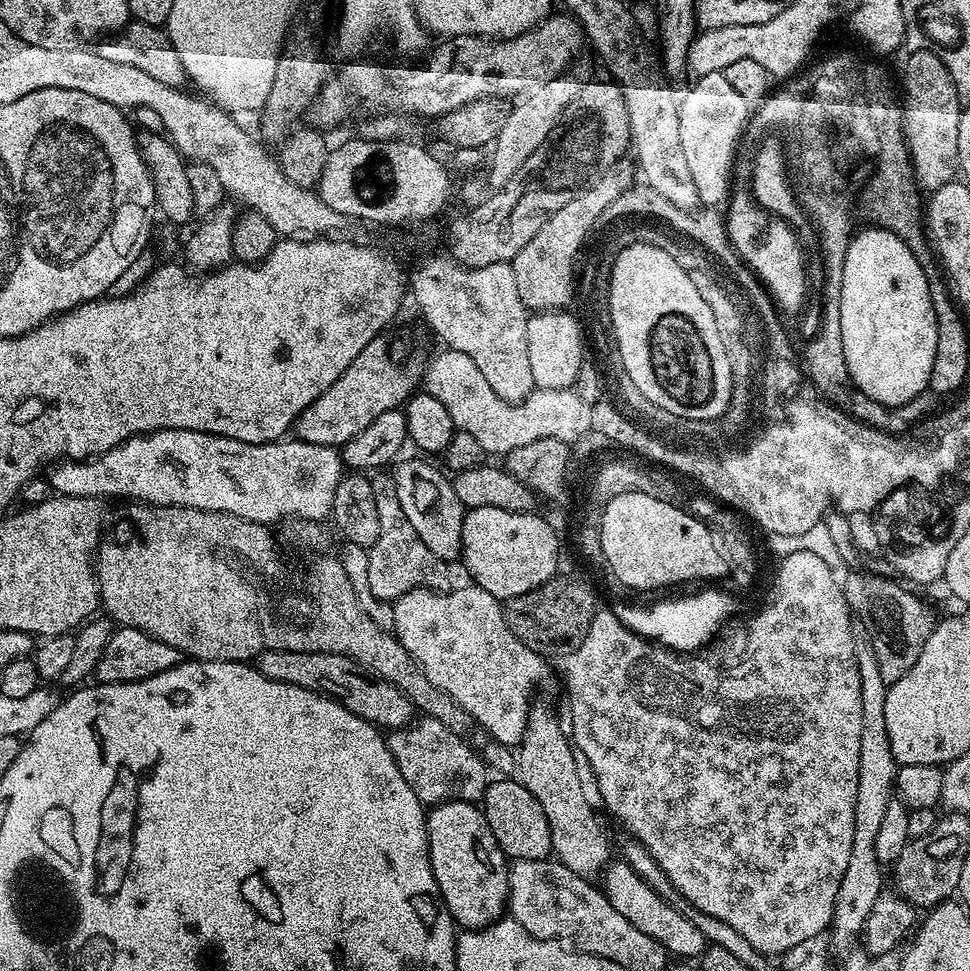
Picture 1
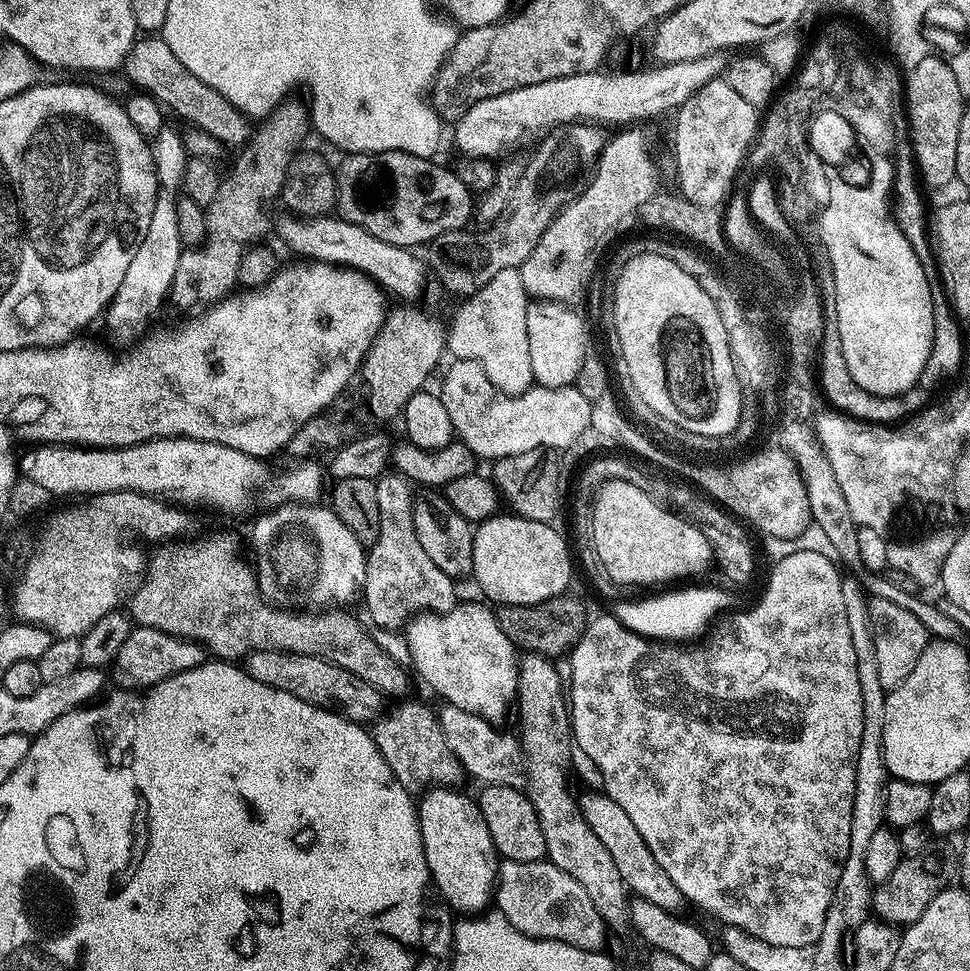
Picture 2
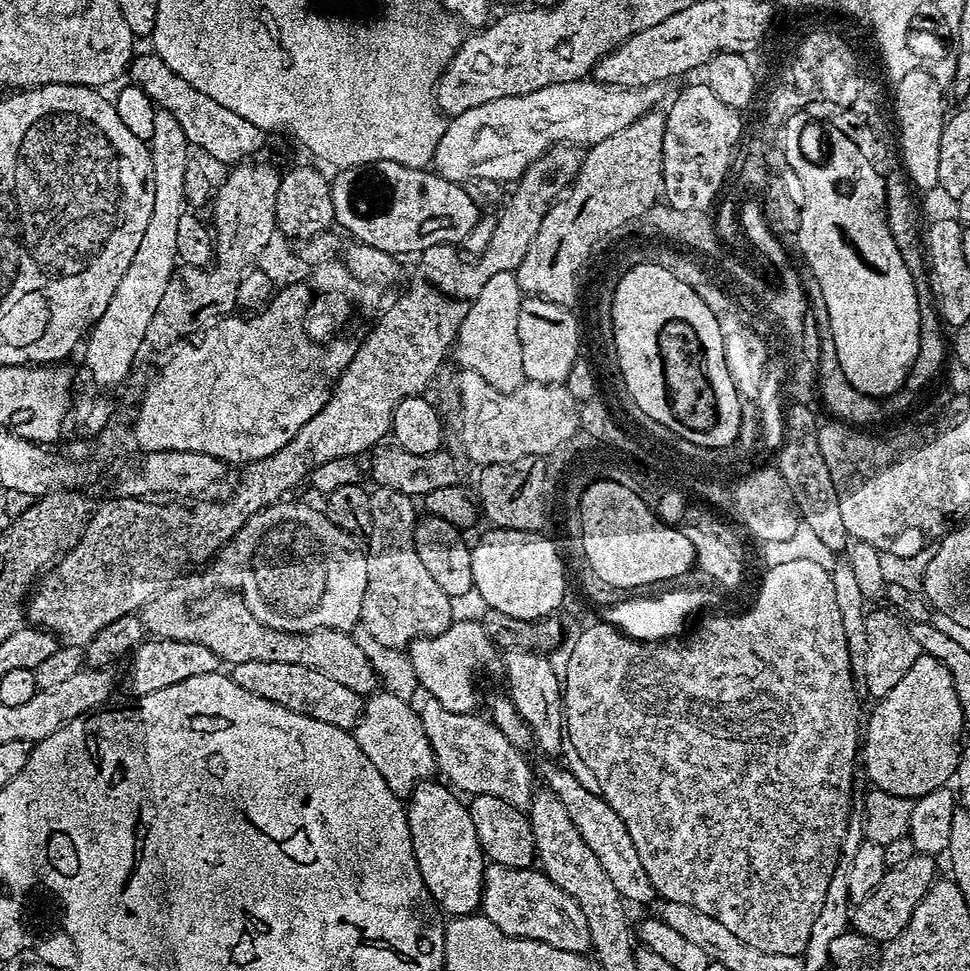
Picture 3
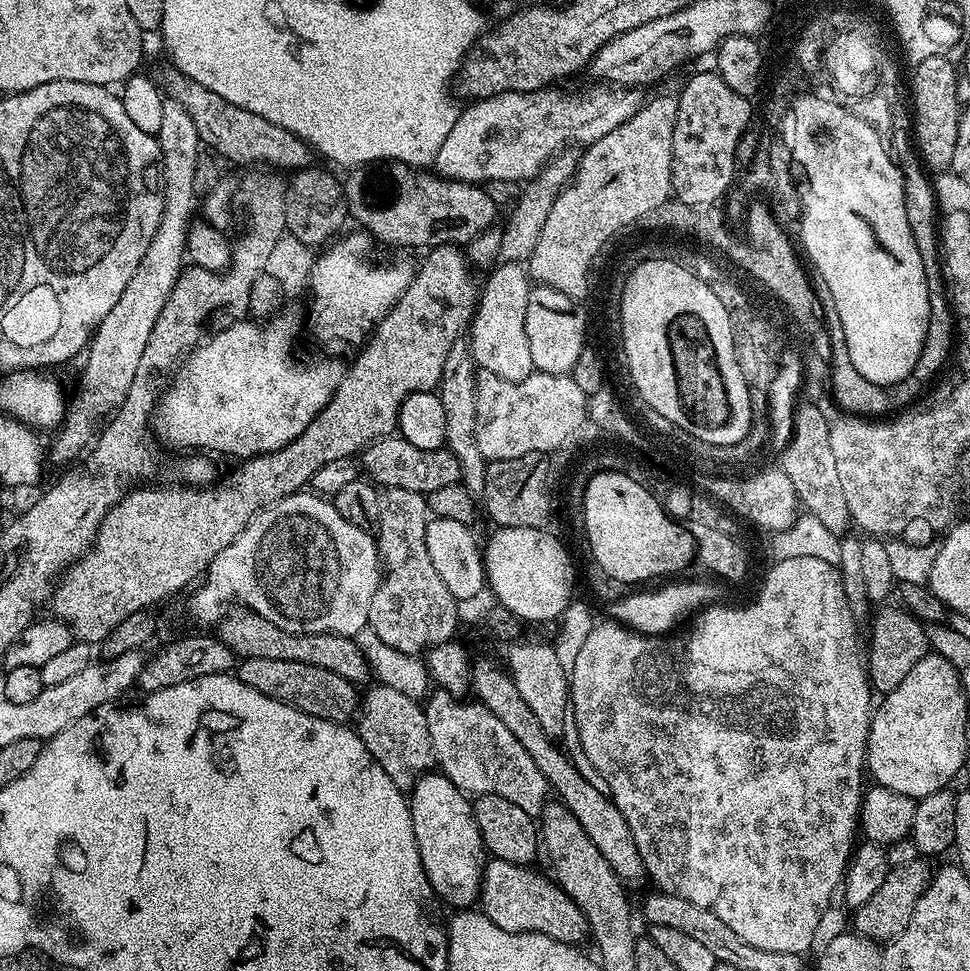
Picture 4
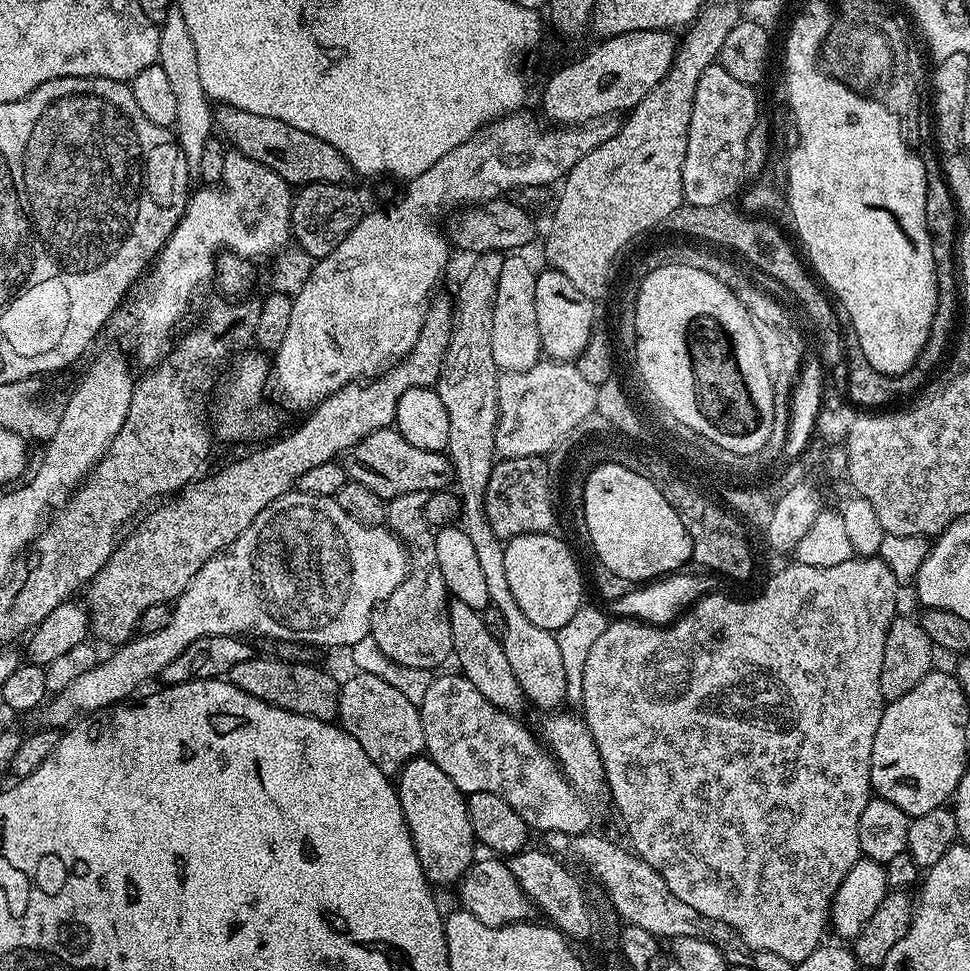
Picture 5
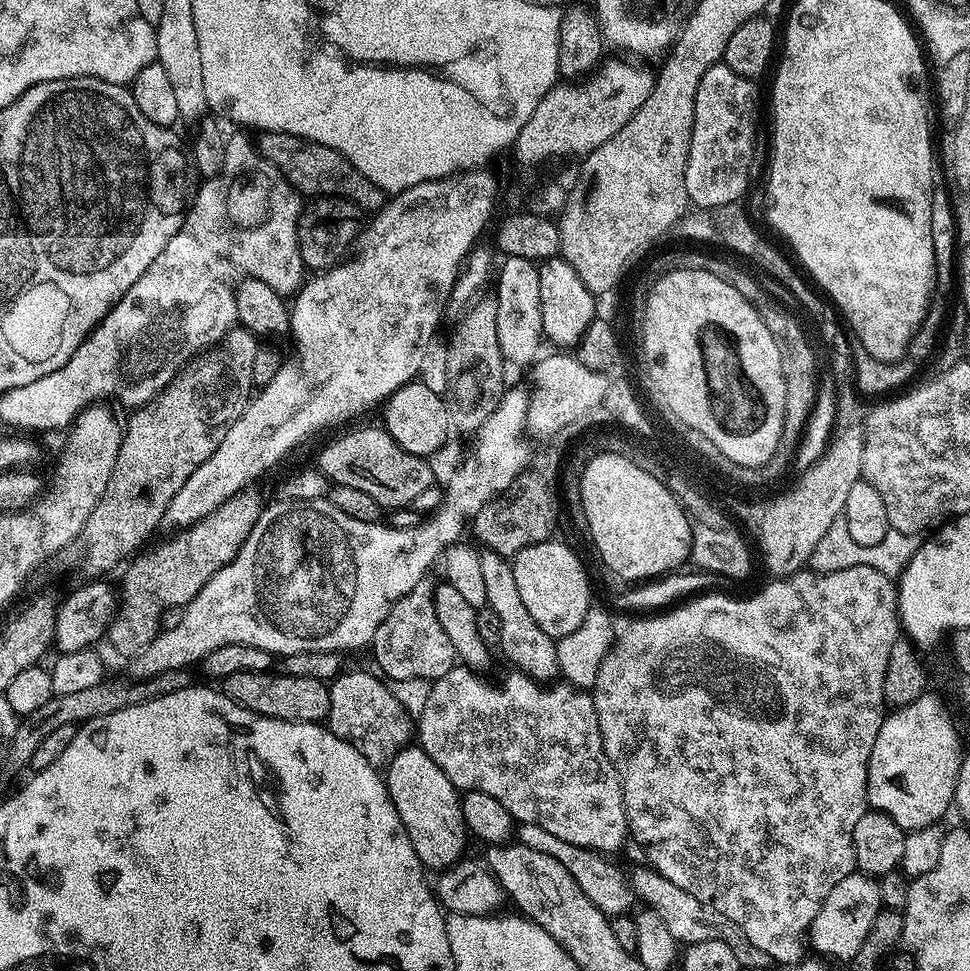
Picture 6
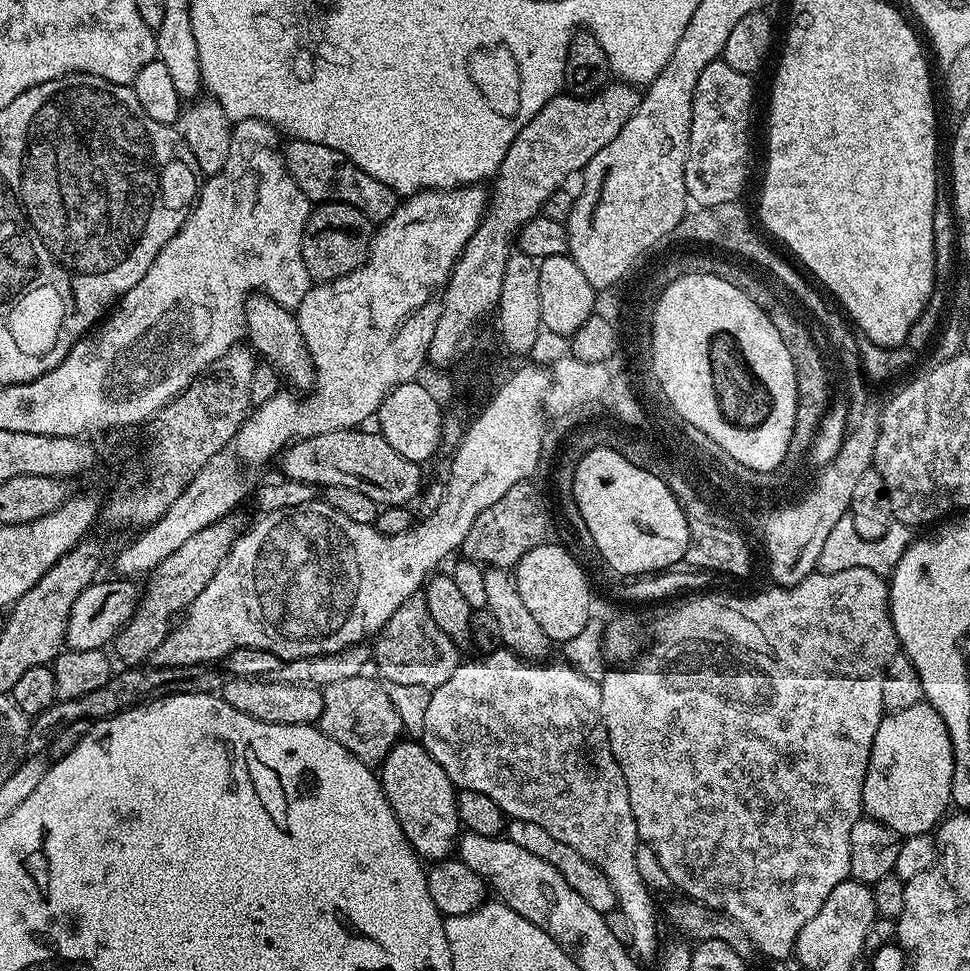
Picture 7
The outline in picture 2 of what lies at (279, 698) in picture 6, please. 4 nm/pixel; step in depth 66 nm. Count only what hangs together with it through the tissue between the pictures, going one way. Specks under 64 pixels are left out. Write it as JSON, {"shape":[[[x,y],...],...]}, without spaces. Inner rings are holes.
{"shape":[[[286,651],[256,652],[250,654],[246,661],[246,670],[258,682],[266,686],[274,686],[278,690],[286,690],[311,704],[323,705],[327,702],[350,720],[375,722],[381,719],[382,693],[370,682],[355,676],[350,670],[332,664],[322,657],[303,656],[300,653]]]}

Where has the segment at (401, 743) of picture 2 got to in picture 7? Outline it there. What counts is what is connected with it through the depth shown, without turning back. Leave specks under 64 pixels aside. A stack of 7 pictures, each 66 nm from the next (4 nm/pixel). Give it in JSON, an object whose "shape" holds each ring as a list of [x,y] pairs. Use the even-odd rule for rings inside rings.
{"shape":[[[368,674],[346,678],[345,681],[334,682],[333,685],[325,687],[318,727],[321,732],[334,738],[334,742],[346,746],[346,750],[350,750],[350,754],[354,754],[364,764],[380,766],[392,747],[401,743],[405,731],[402,718],[394,708],[394,702],[390,702],[387,687],[379,679],[376,681],[371,678]]]}

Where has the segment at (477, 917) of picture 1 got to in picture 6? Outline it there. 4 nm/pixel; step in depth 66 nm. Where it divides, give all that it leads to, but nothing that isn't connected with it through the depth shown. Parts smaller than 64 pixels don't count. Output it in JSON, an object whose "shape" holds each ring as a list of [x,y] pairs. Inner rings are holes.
{"shape":[[[419,746],[403,748],[394,759],[386,765],[386,783],[388,793],[394,802],[394,810],[402,818],[402,826],[406,826],[406,834],[410,838],[410,846],[414,846],[414,854],[418,854],[425,869],[443,870],[459,864],[465,855],[464,847],[470,841],[468,827],[464,825],[464,815],[460,805],[461,793],[452,785],[450,778],[442,771]]]}

